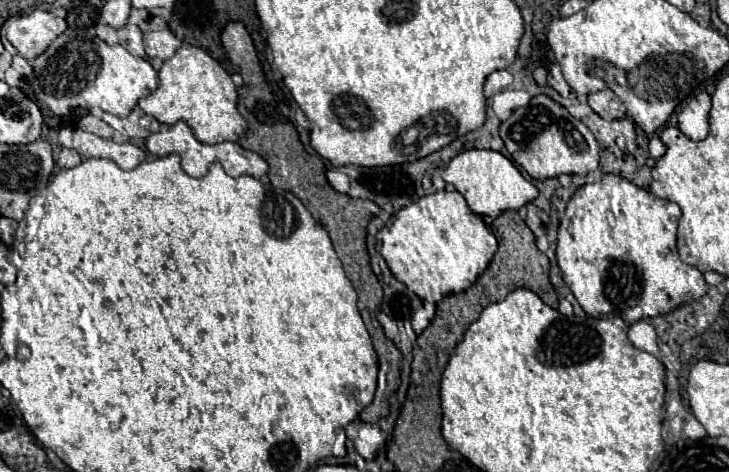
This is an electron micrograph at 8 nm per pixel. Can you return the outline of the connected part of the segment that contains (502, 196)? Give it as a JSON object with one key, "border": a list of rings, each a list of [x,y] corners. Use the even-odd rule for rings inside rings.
{"border":[[[472,149],[472,151],[458,153],[450,161],[450,165],[446,167],[444,181],[452,183],[456,187],[456,191],[462,193],[468,207],[476,215],[488,215],[492,219],[498,217],[506,209],[516,211],[516,209],[528,205],[530,201],[534,201],[538,197],[538,189],[534,187],[534,183],[524,179],[524,175],[514,167],[514,163],[498,151]]]}

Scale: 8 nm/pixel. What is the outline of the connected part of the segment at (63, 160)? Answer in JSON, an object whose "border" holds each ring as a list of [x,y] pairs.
{"border":[[[62,149],[58,155],[58,167],[60,169],[70,169],[82,163],[82,157],[74,149]]]}

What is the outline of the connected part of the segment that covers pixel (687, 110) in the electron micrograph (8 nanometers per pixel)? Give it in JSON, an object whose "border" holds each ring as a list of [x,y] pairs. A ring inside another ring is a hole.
{"border":[[[700,93],[687,101],[680,110],[677,127],[692,141],[702,141],[708,137],[708,113],[710,113],[710,95]]]}

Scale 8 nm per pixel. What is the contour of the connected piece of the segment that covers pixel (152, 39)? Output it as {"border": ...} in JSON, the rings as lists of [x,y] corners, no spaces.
{"border":[[[170,29],[164,31],[154,31],[154,33],[144,33],[144,47],[146,47],[146,55],[148,57],[160,57],[160,59],[170,59],[176,49],[182,43],[174,37],[174,33]]]}

